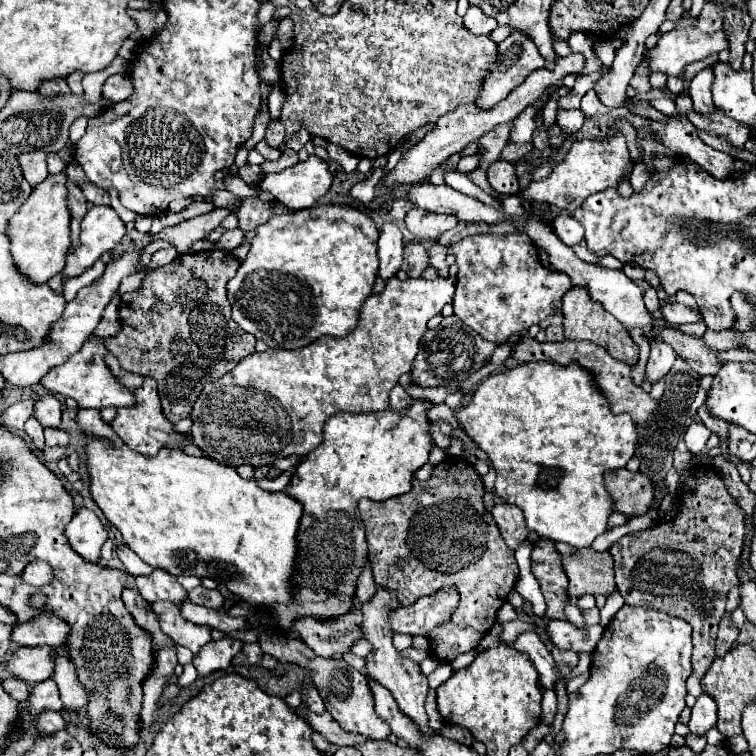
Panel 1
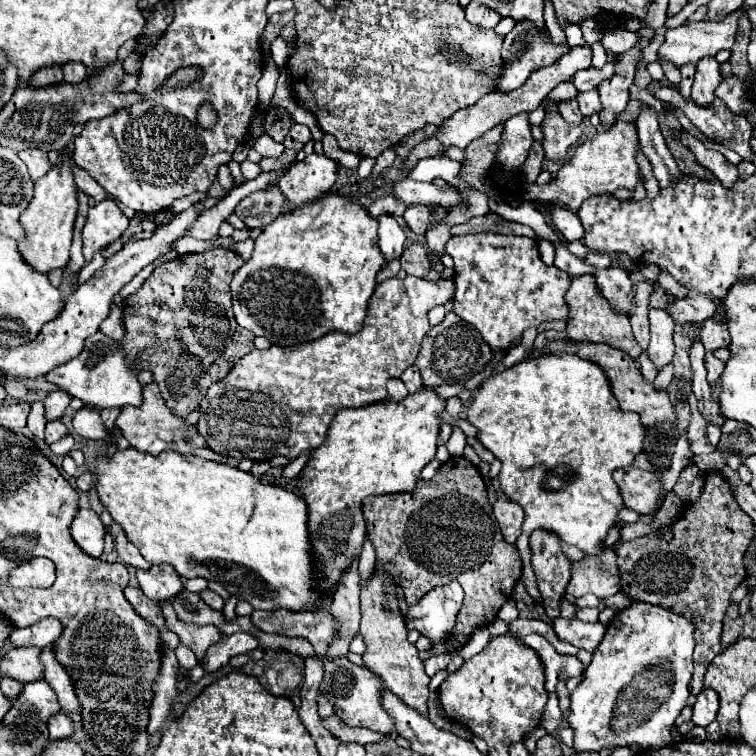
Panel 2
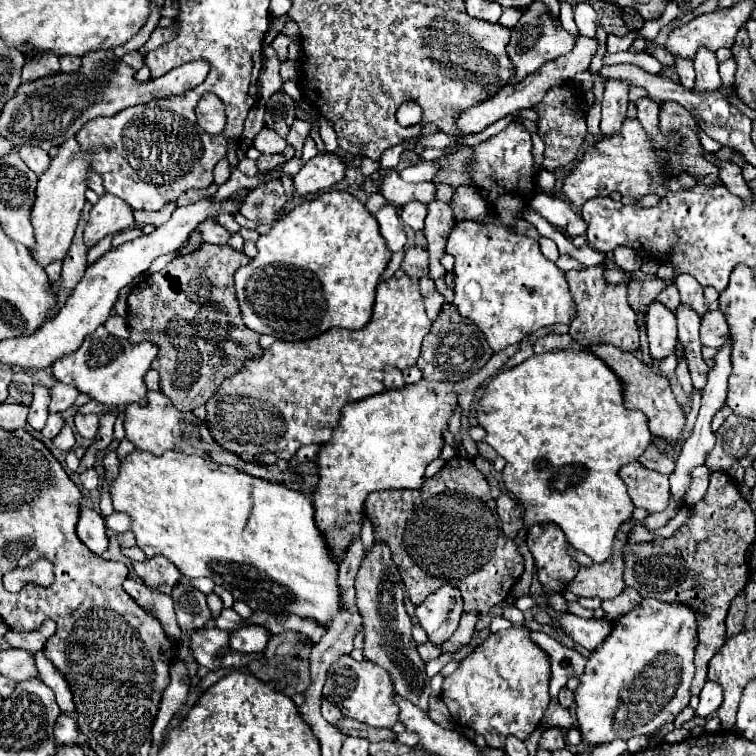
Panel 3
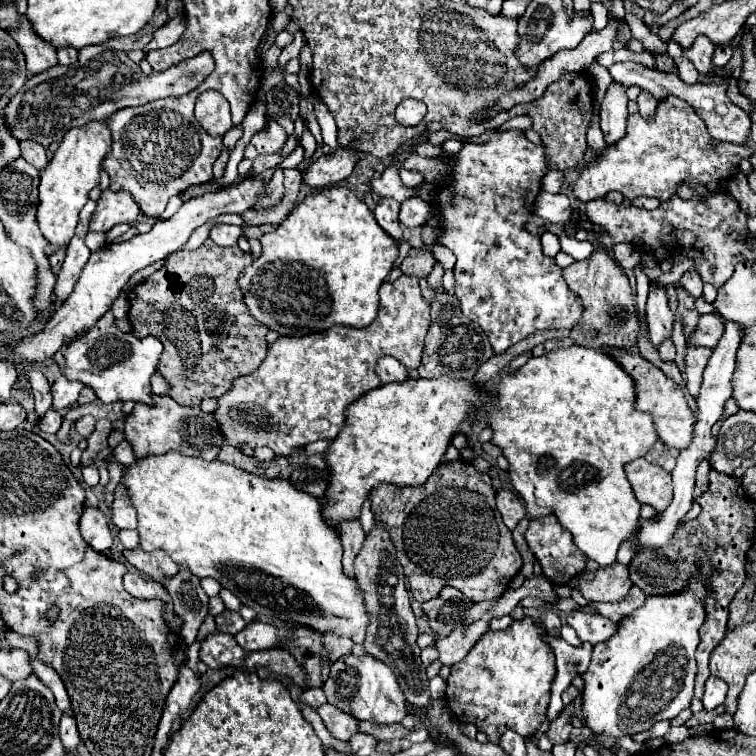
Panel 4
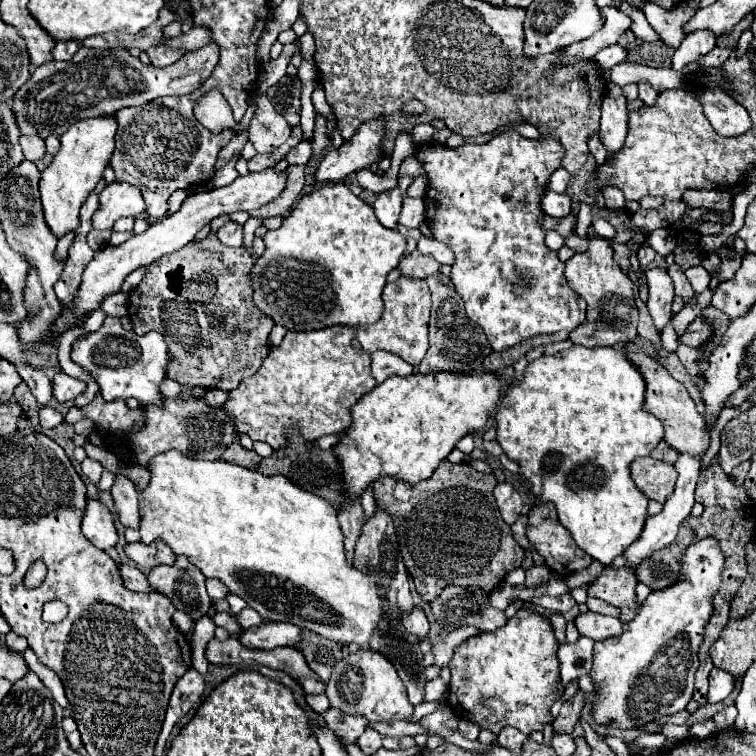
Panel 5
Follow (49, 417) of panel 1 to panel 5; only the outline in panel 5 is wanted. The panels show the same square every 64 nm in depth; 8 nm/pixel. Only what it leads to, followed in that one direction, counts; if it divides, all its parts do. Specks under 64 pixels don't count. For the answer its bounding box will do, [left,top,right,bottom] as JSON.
[52,372,86,404]

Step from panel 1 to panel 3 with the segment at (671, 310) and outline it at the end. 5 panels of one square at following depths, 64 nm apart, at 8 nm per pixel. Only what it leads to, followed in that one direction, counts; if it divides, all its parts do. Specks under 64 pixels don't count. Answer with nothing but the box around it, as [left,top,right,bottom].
[676,274,708,318]

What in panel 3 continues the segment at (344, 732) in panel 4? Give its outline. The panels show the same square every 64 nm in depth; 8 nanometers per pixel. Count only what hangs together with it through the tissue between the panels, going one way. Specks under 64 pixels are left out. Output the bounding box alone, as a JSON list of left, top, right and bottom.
[322,698,342,724]

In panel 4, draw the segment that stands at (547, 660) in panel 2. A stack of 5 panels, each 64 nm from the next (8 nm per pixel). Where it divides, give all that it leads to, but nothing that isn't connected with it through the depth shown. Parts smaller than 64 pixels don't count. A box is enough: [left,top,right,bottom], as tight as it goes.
[544,632,590,720]

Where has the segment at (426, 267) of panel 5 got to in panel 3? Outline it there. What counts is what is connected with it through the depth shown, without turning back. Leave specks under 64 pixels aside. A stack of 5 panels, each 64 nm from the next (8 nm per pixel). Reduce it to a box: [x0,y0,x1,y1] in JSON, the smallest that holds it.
[402,246,428,278]

